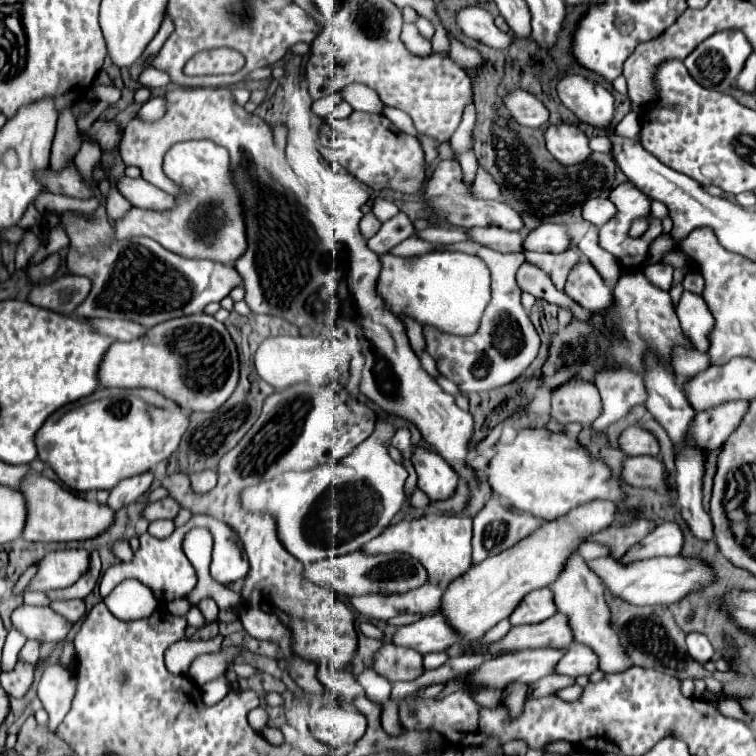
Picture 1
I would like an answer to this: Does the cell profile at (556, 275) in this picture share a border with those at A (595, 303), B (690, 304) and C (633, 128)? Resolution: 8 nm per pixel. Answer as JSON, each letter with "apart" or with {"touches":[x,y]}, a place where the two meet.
{"A":{"touches":[569,271]},"B":"apart","C":"apart"}

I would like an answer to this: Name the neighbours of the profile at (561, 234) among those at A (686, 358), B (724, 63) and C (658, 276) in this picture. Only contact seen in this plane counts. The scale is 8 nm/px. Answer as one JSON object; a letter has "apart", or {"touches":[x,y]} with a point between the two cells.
{"A":"apart","B":"apart","C":"apart"}

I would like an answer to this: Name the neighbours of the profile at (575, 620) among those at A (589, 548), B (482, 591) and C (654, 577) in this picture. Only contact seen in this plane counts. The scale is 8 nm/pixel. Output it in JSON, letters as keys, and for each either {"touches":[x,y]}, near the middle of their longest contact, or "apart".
{"A":{"touches":[581,555]},"B":{"touches":[562,568]},"C":{"touches":[595,574]}}

